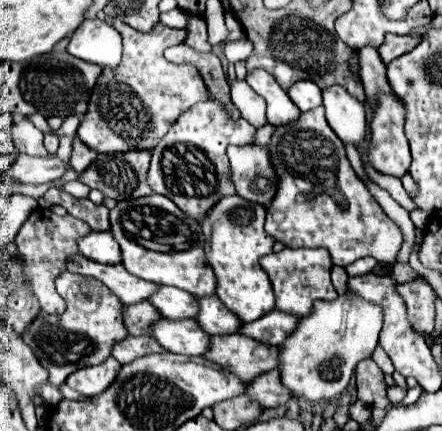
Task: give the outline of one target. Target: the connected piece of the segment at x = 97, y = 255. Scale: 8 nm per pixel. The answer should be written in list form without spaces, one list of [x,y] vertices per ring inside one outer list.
[[[92,231],[78,241],[78,251],[96,263],[120,263],[120,247],[110,231]]]

